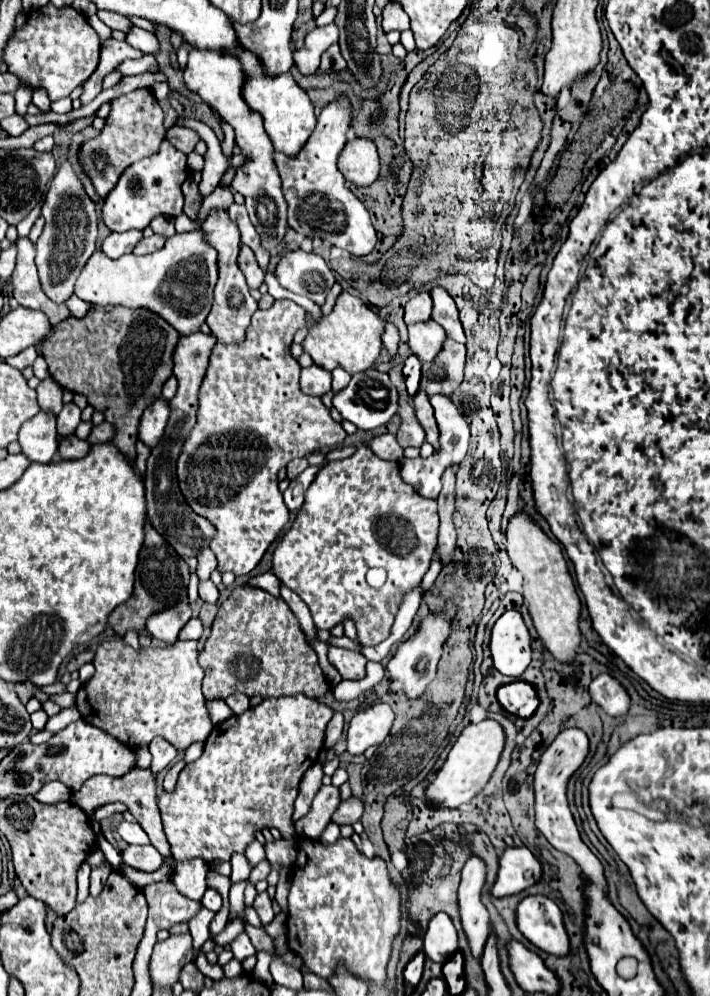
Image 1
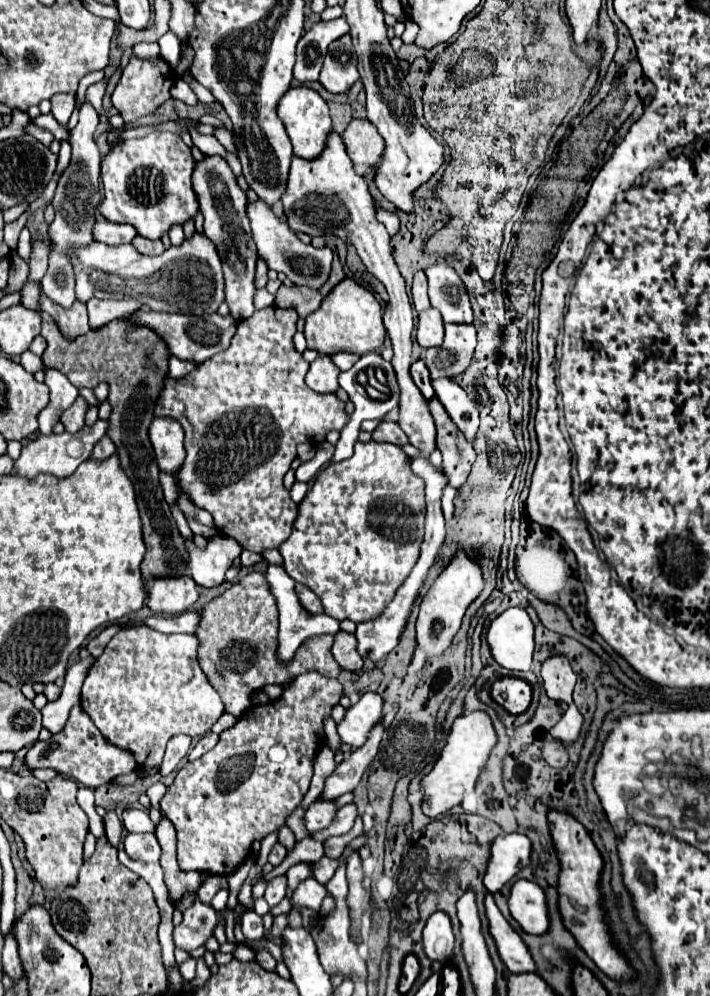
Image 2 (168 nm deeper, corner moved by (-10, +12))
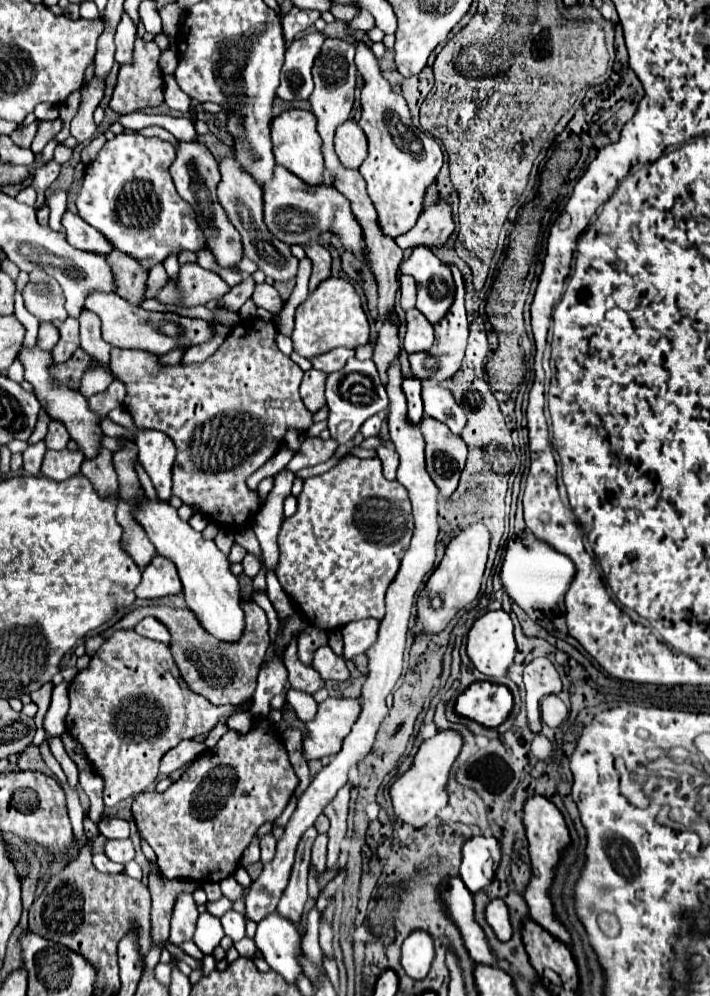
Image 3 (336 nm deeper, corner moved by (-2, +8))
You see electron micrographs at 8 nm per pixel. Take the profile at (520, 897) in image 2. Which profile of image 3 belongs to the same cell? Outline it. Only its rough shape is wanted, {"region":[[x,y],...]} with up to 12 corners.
{"region":[[506,902],[486,906],[486,920],[500,940],[512,938]]}

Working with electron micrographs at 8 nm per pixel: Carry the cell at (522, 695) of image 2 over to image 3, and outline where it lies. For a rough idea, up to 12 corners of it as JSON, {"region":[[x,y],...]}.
{"region":[[474,682],[456,700],[456,712],[488,728],[514,708],[512,692]]}

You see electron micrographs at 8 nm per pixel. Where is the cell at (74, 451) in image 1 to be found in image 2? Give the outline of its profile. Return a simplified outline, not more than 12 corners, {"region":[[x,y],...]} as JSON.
{"region":[[108,436],[94,446],[92,458],[106,460],[116,454]]}

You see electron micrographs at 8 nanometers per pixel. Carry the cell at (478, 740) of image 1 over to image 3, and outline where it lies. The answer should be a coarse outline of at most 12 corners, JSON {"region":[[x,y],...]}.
{"region":[[442,730],[390,788],[394,814],[414,828],[448,804],[464,740]]}

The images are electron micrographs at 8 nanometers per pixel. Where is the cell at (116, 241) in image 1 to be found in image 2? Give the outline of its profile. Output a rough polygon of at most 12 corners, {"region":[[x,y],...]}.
{"region":[[98,220],[92,228],[96,242],[128,244],[132,226]]}

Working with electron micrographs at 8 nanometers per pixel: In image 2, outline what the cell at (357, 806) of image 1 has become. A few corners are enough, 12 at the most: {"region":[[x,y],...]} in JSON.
{"region":[[354,804],[336,812],[328,828],[314,834],[323,843],[326,838],[348,834],[358,816]]}

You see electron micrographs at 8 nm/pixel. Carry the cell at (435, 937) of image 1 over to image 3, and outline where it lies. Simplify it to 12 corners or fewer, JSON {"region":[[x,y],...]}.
{"region":[[414,930],[402,944],[402,966],[414,980],[430,972],[434,940]]}

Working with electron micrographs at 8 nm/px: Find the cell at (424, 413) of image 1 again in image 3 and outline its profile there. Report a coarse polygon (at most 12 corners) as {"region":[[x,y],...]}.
{"region":[[424,416],[426,470],[452,496],[468,456],[466,442]]}

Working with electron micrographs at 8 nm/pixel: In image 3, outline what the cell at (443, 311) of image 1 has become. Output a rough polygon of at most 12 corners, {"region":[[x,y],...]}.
{"region":[[416,246],[400,266],[418,288],[416,308],[436,324],[454,304],[450,268]]}

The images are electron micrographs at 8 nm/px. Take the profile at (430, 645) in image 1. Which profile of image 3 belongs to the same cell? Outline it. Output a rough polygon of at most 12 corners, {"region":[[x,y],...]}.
{"region":[[462,530],[416,602],[420,632],[440,634],[476,600],[488,530]]}

